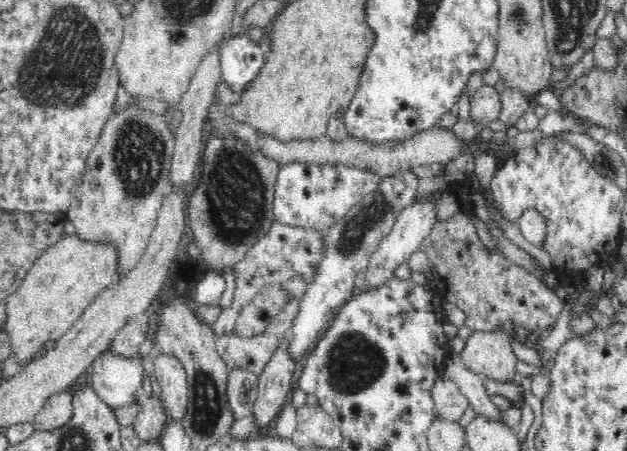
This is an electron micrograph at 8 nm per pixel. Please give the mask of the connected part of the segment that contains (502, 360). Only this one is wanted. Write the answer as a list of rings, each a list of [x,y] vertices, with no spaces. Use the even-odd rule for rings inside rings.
[[[510,330],[473,331],[460,353],[468,370],[479,378],[491,379],[499,384],[513,382],[517,357],[510,345]]]

